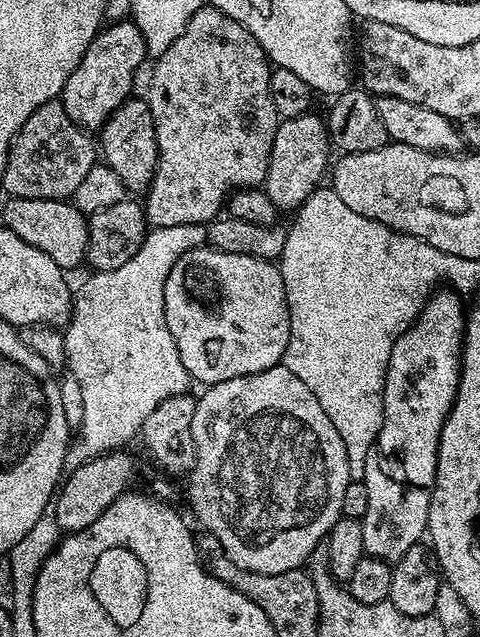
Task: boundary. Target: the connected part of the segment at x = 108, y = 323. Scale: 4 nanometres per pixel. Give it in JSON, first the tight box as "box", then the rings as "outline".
{"box":[63,225,207,469],"outline":[[[173,225],[148,230],[141,249],[112,271],[95,271],[73,295],[71,320],[65,324],[63,340],[67,354],[66,370],[77,377],[81,385],[81,401],[85,401],[83,420],[77,424],[77,438],[67,448],[67,467],[74,469],[89,459],[105,455],[109,451],[126,448],[131,438],[138,436],[145,425],[145,417],[165,401],[165,397],[177,397],[192,386],[190,373],[181,365],[181,353],[177,353],[177,341],[165,325],[165,281],[169,269],[189,249],[207,243],[207,227],[197,225]]]}

